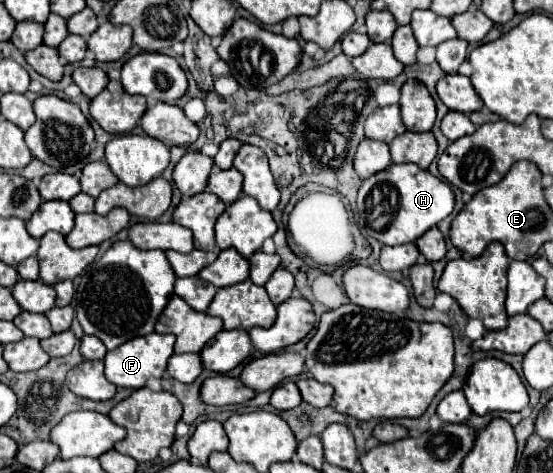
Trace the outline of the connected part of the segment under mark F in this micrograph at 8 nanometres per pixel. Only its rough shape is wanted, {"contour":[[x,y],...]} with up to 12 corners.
{"contour":[[173,334],[127,340],[107,352],[105,378],[143,388],[163,376]]}

